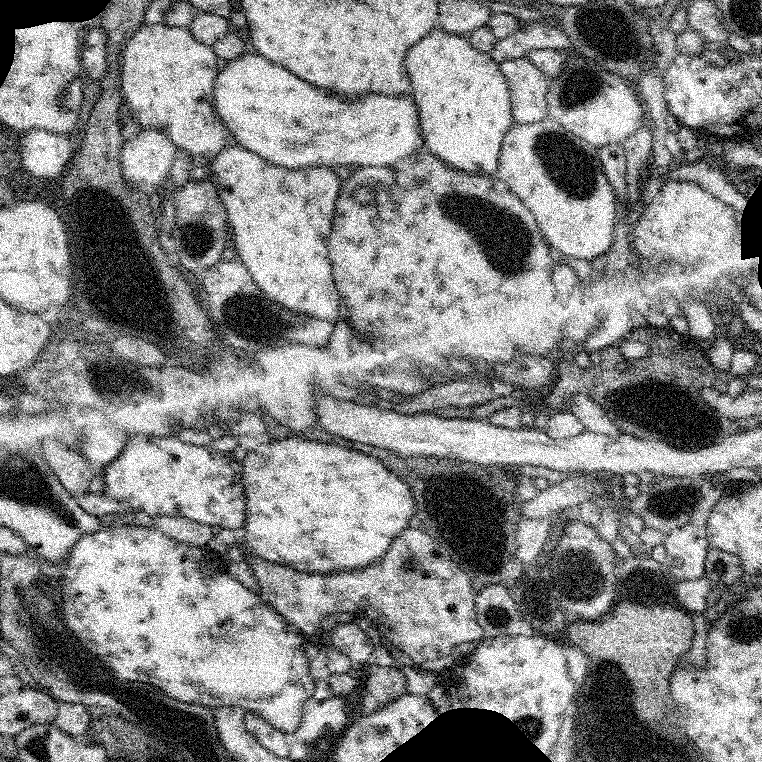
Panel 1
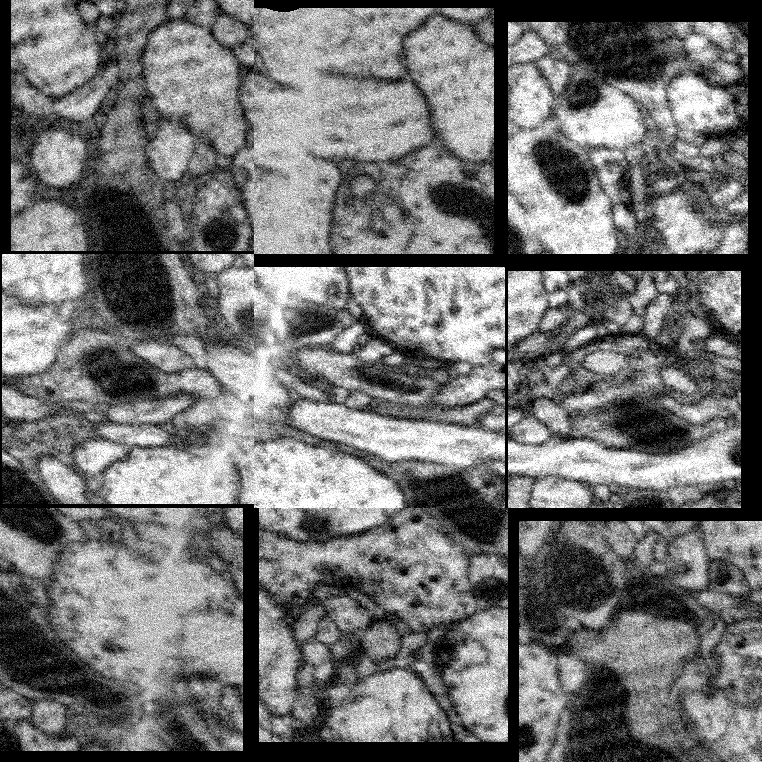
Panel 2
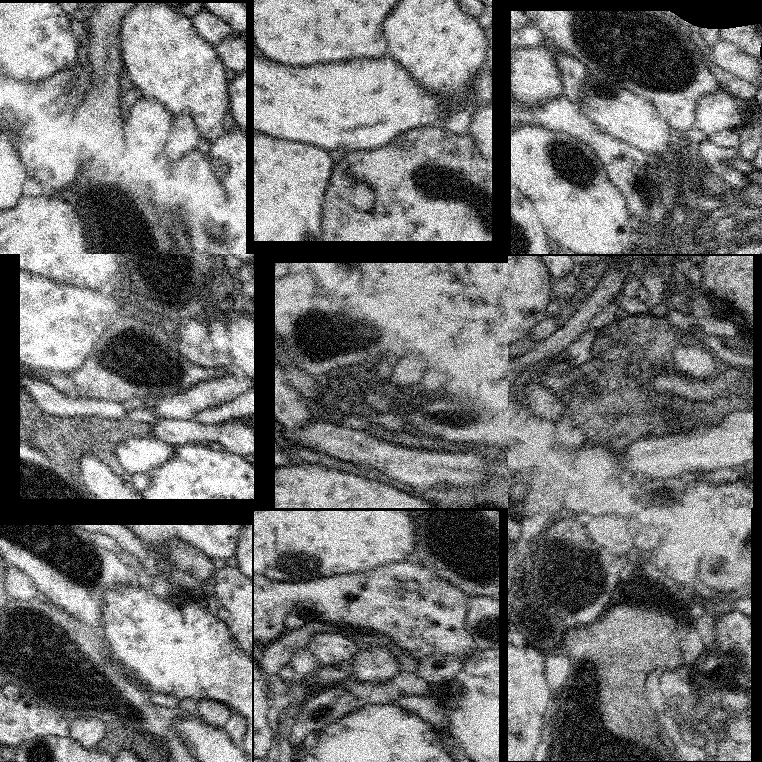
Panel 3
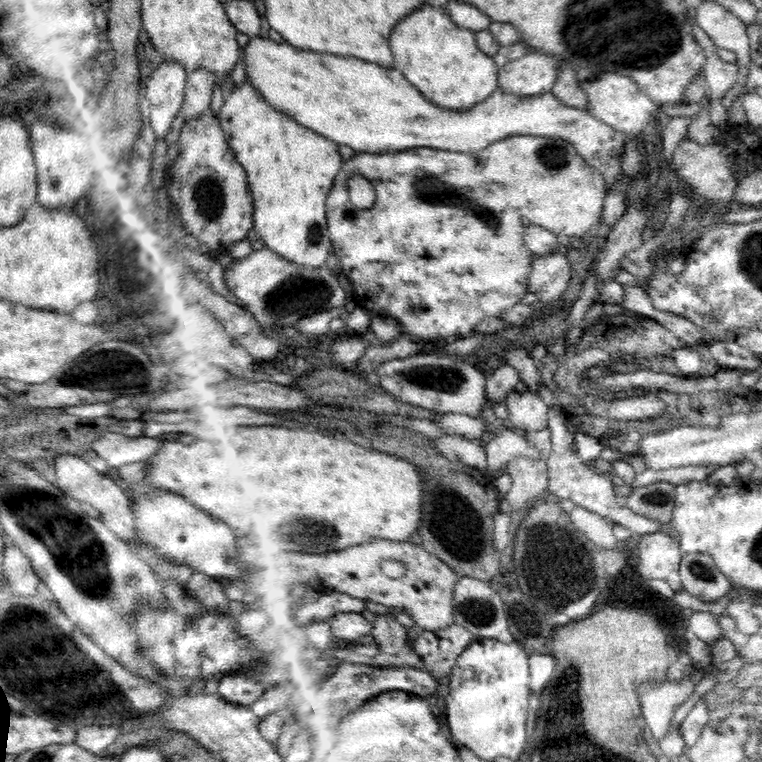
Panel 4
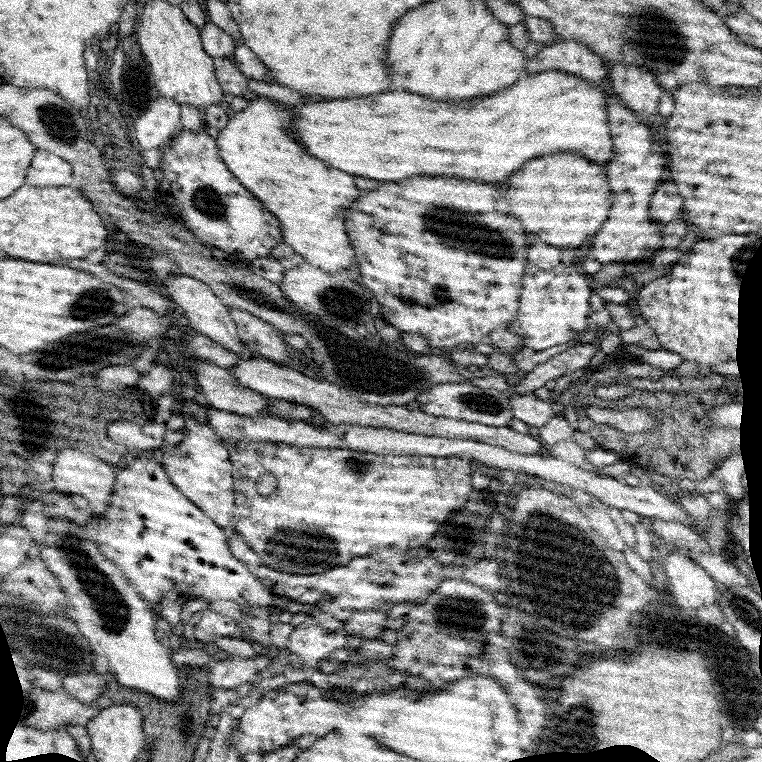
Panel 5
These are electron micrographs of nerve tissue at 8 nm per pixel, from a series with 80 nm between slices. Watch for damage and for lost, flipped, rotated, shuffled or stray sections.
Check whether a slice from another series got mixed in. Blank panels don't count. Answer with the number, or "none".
none

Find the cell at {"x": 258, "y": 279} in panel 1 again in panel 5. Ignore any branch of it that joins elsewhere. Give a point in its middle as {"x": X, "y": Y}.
{"x": 301, "y": 192}

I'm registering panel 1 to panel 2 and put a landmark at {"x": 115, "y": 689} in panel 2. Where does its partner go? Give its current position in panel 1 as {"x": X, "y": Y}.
{"x": 140, "y": 686}

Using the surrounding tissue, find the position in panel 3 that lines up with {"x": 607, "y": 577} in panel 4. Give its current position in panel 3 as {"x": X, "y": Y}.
{"x": 622, "y": 582}

